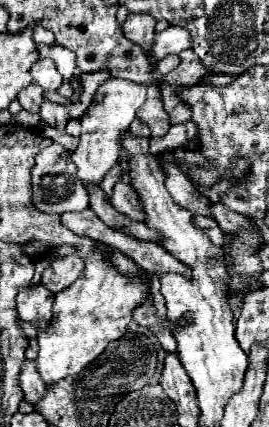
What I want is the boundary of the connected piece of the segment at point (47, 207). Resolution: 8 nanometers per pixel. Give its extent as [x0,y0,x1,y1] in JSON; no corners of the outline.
[32,142,88,214]

